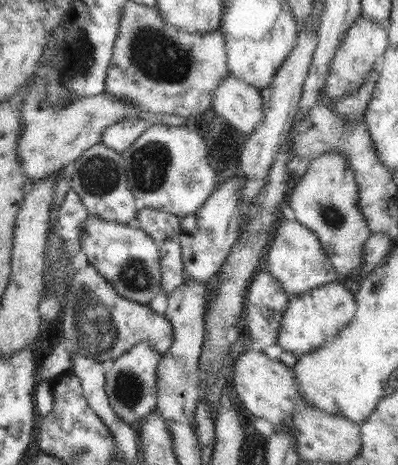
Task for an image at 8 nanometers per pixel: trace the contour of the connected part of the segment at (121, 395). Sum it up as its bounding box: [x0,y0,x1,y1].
[105,343,162,423]

